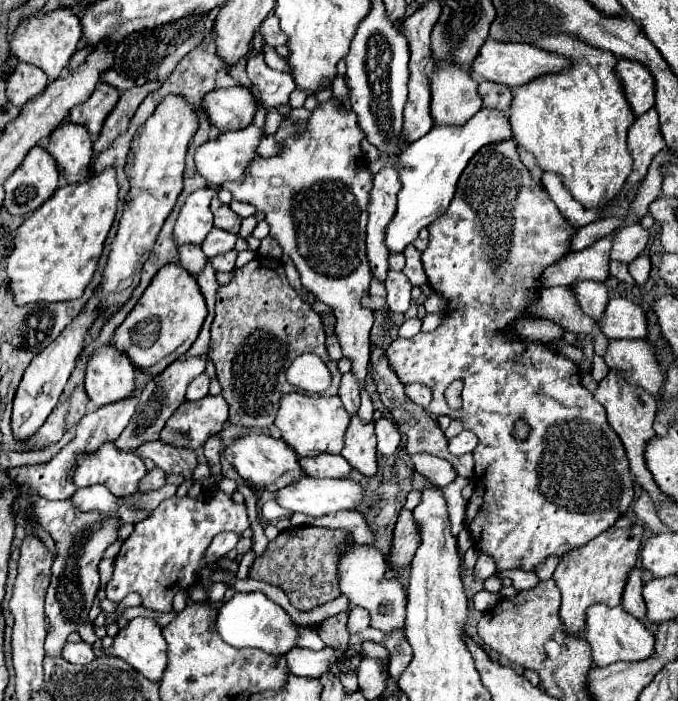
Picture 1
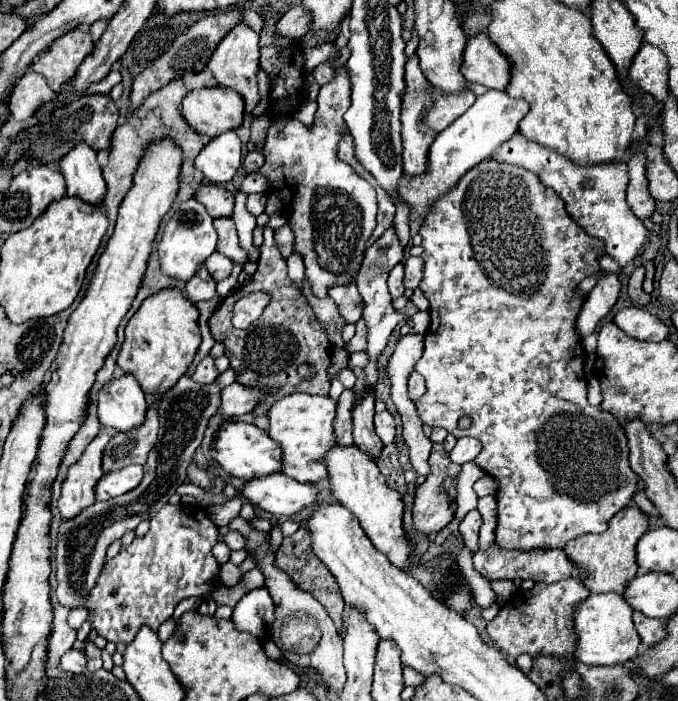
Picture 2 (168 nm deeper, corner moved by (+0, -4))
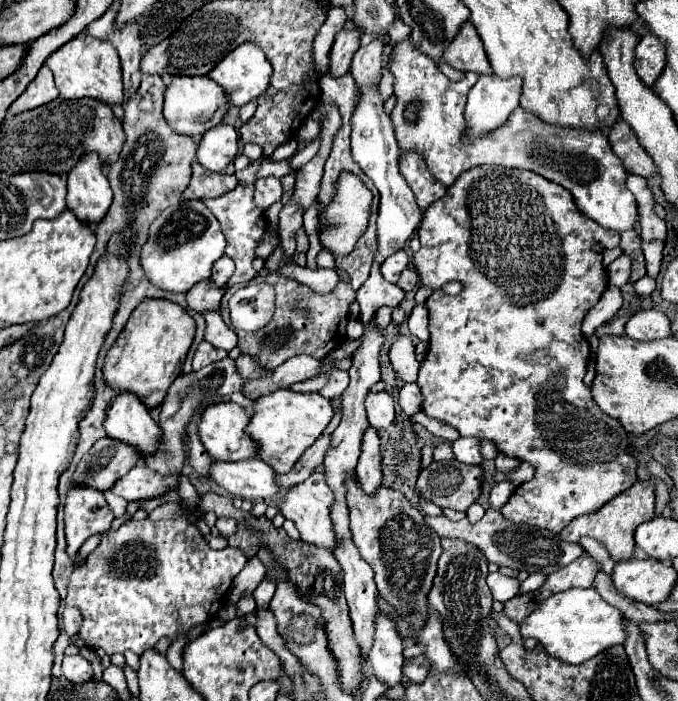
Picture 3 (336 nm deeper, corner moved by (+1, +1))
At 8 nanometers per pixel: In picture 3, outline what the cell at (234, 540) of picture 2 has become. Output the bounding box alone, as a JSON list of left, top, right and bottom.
[217,516,237,538]

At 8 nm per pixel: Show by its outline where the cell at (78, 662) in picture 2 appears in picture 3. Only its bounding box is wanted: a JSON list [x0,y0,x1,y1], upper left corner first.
[61,654,93,684]

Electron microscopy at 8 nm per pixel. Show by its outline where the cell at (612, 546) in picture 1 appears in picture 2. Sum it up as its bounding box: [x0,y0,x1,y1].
[564,507,648,597]

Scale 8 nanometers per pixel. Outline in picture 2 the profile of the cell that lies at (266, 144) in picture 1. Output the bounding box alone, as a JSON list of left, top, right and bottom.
[244,151,264,173]

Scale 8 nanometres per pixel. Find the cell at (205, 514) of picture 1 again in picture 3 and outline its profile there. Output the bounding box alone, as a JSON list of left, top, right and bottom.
[67,520,248,654]

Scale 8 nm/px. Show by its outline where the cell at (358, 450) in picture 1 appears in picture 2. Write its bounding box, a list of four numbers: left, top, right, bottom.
[324,445,412,569]

